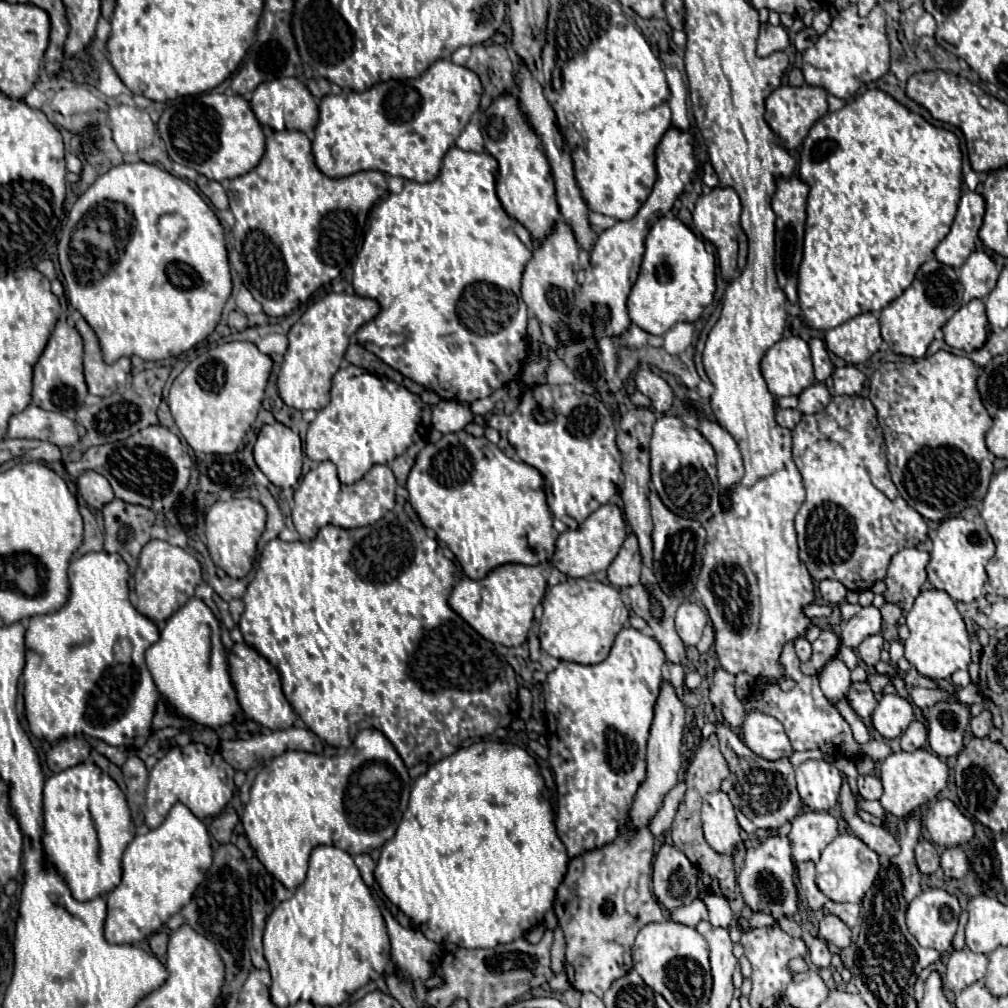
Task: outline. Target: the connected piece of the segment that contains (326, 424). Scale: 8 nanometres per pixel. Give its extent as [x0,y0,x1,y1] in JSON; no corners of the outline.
[306,365,431,485]

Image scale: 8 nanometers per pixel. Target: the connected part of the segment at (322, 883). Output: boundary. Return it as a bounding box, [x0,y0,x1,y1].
[264,845,390,1007]

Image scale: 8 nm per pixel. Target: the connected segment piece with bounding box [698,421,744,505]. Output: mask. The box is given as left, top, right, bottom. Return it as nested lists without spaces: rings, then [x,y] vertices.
[[[702,421],[698,429],[706,437],[706,441],[712,445],[712,449],[716,453],[716,459],[718,459],[718,483],[722,487],[722,505],[724,505],[724,503],[728,503],[728,487],[732,487],[732,483],[738,483],[742,479],[742,475],[744,475],[738,445],[732,439],[732,435],[724,427],[720,427],[718,423]]]

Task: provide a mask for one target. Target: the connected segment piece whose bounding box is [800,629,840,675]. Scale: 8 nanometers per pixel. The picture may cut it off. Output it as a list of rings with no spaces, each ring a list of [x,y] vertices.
[[[822,629],[820,637],[812,643],[812,659],[808,659],[808,663],[802,663],[800,671],[804,671],[804,675],[820,675],[824,665],[836,657],[838,647],[838,635],[832,629]]]

